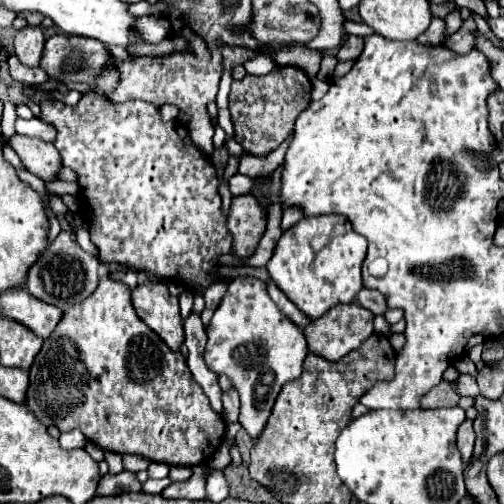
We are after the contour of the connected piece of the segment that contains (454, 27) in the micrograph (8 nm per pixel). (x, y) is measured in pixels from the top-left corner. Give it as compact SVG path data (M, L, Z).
M456 8L454 11L449 13L445 18L445 23L446 23L445 33L447 37L456 33L463 23L463 20L460 16L460 9Z

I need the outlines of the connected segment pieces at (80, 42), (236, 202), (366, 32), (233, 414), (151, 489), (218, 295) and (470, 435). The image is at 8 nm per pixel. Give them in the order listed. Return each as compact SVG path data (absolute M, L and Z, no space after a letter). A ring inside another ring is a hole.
M56 34L50 40L46 40L46 44L44 44L44 56L40 60L40 66L46 70L46 74L52 80L62 80L62 82L68 82L68 80L72 80L72 82L90 82L102 94L106 94L118 82L116 68L110 68L108 72L104 72L104 66L106 66L108 60L110 60L110 54L108 54L108 50L104 48L102 42L98 42L94 38Z
M252 194L232 198L228 212L228 230L234 236L234 254L240 258L250 256L266 230L266 216L262 206Z
M346 22L346 34L358 34L358 36L370 36L370 34L376 34L370 26L366 24L360 24L360 22Z
M232 387L223 393L222 402L225 421L227 423L238 422L240 400L237 390Z
M166 476L164 480L148 480L142 486L144 486L144 492L148 492L148 494L160 494L168 484L172 484L172 478Z
M216 282L216 284L212 284L212 286L204 292L206 308L204 308L202 316L200 316L200 318L202 318L204 328L208 328L208 324L210 324L210 316L214 314L214 308L218 308L218 304L220 304L222 296L226 294L226 288L228 288L228 284L226 284L226 282Z
M464 420L464 424L458 428L458 450L462 454L462 462L468 464L472 450L474 450L474 430L472 430L472 422Z

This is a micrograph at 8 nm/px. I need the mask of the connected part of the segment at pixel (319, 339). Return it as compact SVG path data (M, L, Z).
M340 304L334 306L330 312L326 312L322 318L312 320L306 328L306 340L308 340L308 350L312 354L318 354L322 358L328 358L330 362L338 362L342 356L352 352L362 344L362 340L370 338L374 334L374 314L364 310L360 304Z

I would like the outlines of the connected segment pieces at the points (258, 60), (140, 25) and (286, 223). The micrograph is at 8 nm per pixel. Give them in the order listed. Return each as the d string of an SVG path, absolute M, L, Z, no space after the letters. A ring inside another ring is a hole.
M254 56L254 58L250 58L250 60L244 62L244 68L246 68L248 74L264 76L266 72L270 72L274 68L274 62L268 56Z
M136 16L132 32L138 34L144 42L158 44L168 36L168 22L164 16Z
M286 208L284 210L284 216L282 216L282 232L284 230L288 230L288 228L292 228L294 224L298 224L302 220L302 212L300 212L300 208Z

